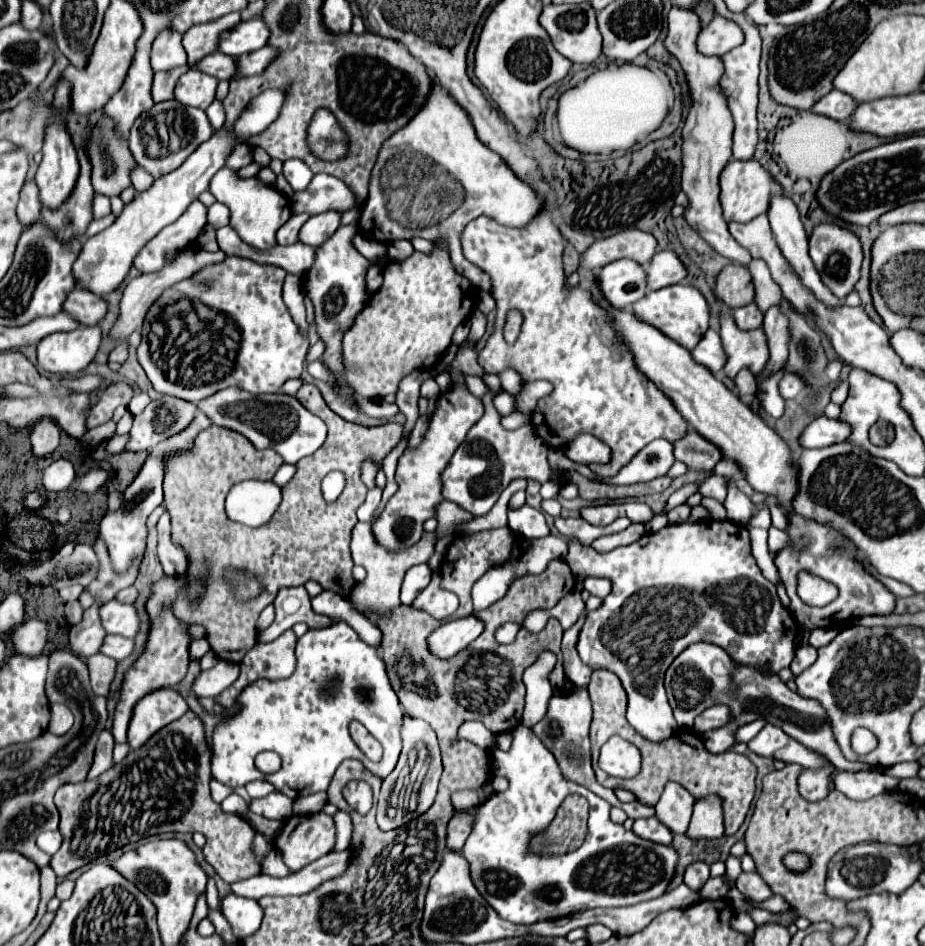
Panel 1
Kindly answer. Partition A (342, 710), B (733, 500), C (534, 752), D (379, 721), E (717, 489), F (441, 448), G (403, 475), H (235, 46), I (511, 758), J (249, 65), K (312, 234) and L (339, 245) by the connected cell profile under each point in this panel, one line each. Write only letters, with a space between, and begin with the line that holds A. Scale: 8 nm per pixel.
A D
B
C I
E
F G
H
J
K
L

